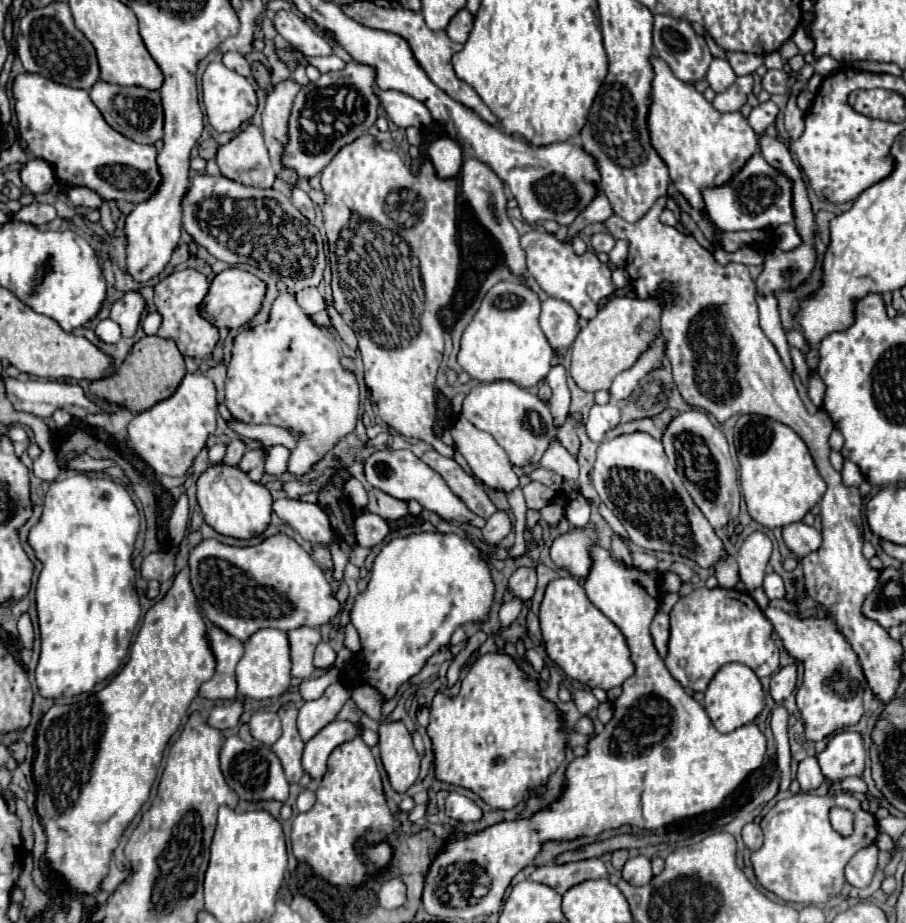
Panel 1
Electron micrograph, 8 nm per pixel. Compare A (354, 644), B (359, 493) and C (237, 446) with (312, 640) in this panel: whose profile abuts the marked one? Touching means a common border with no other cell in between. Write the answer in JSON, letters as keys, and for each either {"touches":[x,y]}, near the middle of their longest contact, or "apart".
{"A":"apart","B":"apart","C":"apart"}

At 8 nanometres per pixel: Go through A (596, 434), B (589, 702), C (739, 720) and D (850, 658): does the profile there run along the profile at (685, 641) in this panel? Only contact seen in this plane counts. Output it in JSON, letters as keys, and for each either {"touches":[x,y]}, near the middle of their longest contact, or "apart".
{"A":"apart","B":"apart","C":{"touches":[729,663]},"D":{"touches":[770,622]}}

